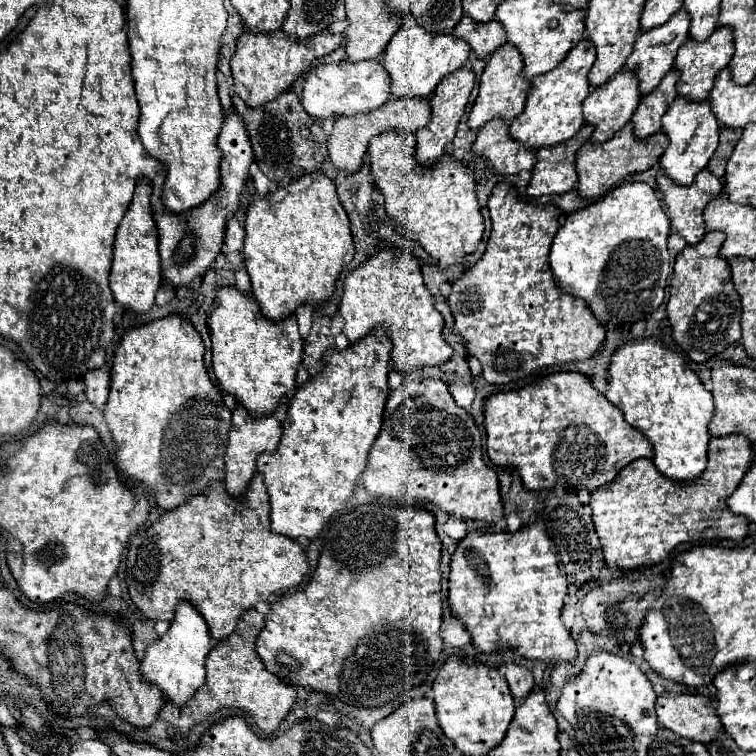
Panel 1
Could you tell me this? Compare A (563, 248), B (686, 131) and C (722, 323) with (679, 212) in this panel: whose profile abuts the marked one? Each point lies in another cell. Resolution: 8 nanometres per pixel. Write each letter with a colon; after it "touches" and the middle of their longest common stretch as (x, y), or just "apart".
A: touches (662, 203)
B: touches (682, 184)
C: touches (699, 242)

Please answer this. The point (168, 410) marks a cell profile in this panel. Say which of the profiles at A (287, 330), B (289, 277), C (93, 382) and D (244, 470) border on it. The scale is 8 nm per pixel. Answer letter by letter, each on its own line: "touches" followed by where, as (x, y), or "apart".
A: touches (220, 388)
B: apart
C: touches (108, 390)
D: touches (226, 446)

